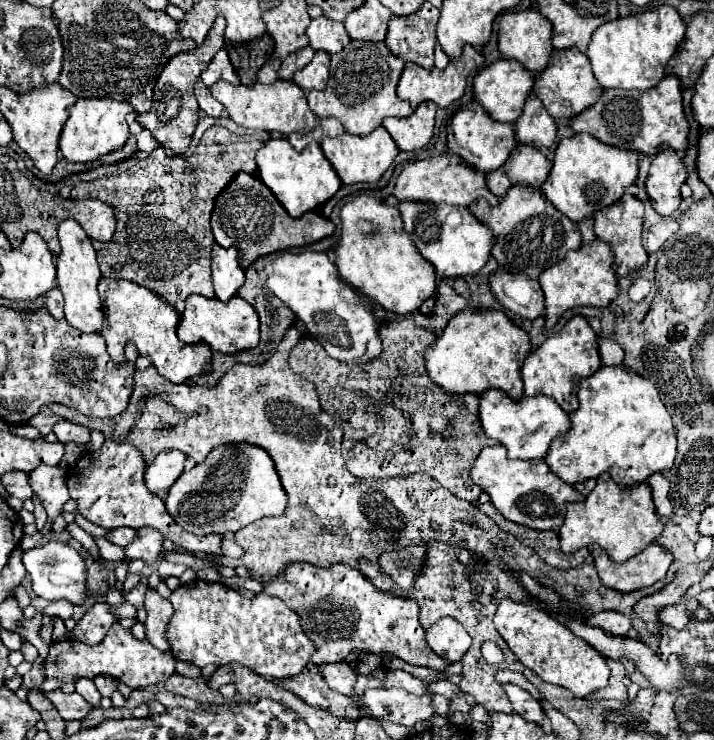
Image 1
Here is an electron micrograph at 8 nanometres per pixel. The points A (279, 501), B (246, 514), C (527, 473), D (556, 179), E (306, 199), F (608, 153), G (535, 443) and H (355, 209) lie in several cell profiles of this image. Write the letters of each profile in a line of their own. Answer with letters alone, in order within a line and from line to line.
A B
C
D F
E
G
H

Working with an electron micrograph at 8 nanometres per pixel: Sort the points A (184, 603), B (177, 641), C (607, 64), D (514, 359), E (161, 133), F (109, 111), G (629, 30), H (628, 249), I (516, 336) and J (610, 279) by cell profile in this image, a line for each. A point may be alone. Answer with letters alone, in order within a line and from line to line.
A B
C G
D I
E
F
H
J

